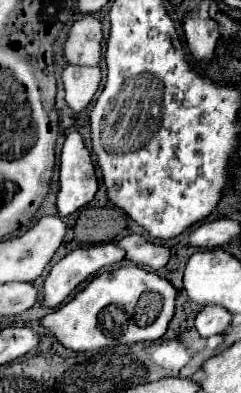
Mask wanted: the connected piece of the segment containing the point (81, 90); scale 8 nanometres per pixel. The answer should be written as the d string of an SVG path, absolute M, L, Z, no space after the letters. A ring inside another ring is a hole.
M68 64L62 72L62 84L66 92L66 102L74 112L82 112L94 98L100 84L100 68L72 66Z

